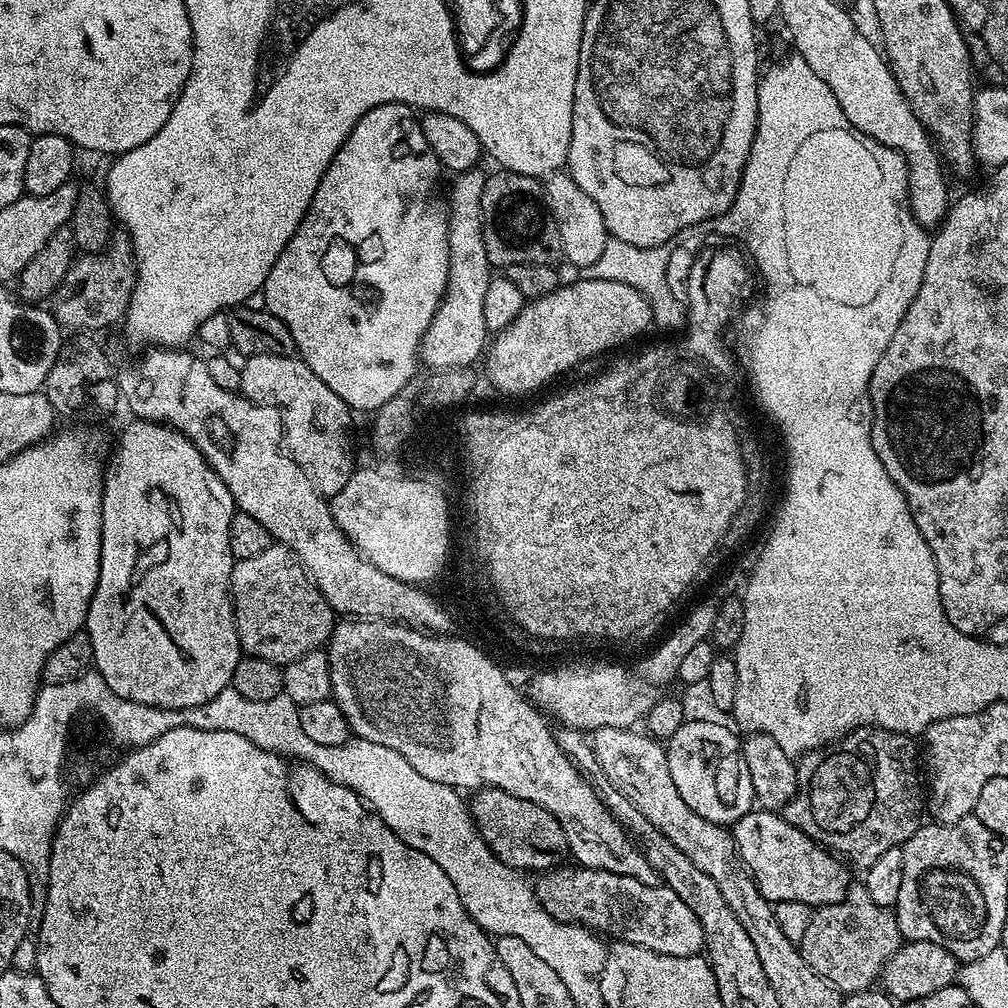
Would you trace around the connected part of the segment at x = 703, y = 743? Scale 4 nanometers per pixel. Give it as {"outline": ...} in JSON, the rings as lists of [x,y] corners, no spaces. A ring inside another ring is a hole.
{"outline":[[[689,719],[666,742],[670,778],[682,794],[682,802],[712,824],[731,826],[753,811],[750,770],[740,752],[741,741],[724,724]]]}

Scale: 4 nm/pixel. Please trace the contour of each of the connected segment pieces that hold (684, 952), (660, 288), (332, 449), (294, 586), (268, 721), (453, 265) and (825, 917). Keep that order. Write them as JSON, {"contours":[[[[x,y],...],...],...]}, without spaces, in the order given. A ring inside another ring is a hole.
{"contours":[[[[564,867],[545,871],[541,875],[544,877],[534,884],[536,899],[555,920],[579,924],[605,937],[619,938],[626,944],[640,944],[667,956],[694,956],[703,949],[702,926],[698,918],[694,918],[694,910],[690,910],[674,890],[667,886],[646,886],[638,882],[638,878],[601,868]]],[[[696,227],[678,232],[674,238],[654,248],[631,246],[621,239],[609,237],[598,260],[584,268],[582,274],[587,280],[622,282],[623,285],[638,290],[651,306],[653,323],[666,330],[676,330],[685,324],[686,314],[688,315],[687,303],[677,297],[676,285],[677,281],[688,283],[690,273],[699,271],[692,262],[698,239],[700,237]]],[[[295,355],[247,357],[240,370],[240,392],[247,400],[280,411],[280,419],[284,422],[283,447],[321,496],[331,498],[350,482],[358,467],[358,461],[352,457],[352,428],[348,425],[353,413],[347,402],[338,398],[338,394],[330,390],[314,370],[307,368],[303,360]]],[[[273,542],[255,558],[235,561],[230,595],[236,636],[240,639],[241,649],[250,656],[273,662],[297,660],[307,652],[319,649],[334,627],[331,606],[284,544]]],[[[226,687],[214,698],[202,706],[186,706],[181,708],[181,728],[193,728],[194,730],[210,730],[211,732],[233,732],[250,742],[255,740],[288,740],[296,727],[300,725],[296,713],[297,704],[289,696],[279,695],[270,698],[270,702],[250,702],[250,698],[242,698],[238,690]]],[[[475,167],[461,172],[452,184],[452,197],[448,204],[452,212],[448,217],[448,286],[443,289],[444,299],[432,313],[430,326],[420,337],[418,360],[428,370],[467,369],[481,359],[490,333],[482,305],[486,299],[486,286],[492,281],[494,272],[486,258],[484,245],[484,223],[480,213],[480,199],[484,189],[485,173]]],[[[854,884],[839,902],[821,905],[813,913],[798,947],[803,960],[815,973],[837,991],[851,994],[867,991],[879,979],[880,970],[901,943],[895,915],[878,906],[862,884]]]]}

